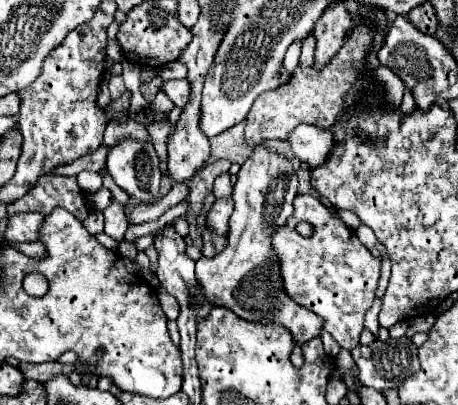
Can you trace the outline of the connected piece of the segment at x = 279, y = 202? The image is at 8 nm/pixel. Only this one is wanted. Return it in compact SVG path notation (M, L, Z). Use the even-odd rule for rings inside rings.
M256 147L254 153L246 159L246 163L240 167L238 173L238 181L234 185L232 197L234 197L234 211L230 215L230 233L228 233L228 247L218 253L212 259L198 259L196 261L196 283L200 285L200 293L204 293L204 299L212 305L220 305L226 309L232 309L238 317L246 319L246 321L258 321L258 323L278 323L282 327L286 327L294 339L296 339L296 347L294 348L290 360L295 367L301 367L303 363L303 355L300 345L312 337L320 335L322 329L322 321L320 317L316 317L314 313L310 313L308 309L296 305L282 287L282 279L280 279L280 267L278 267L278 259L270 247L270 233L274 227L284 225L286 219L292 215L292 201L296 197L296 187L298 187L298 177L296 171L292 167L292 161L284 155L272 153L268 147Z

